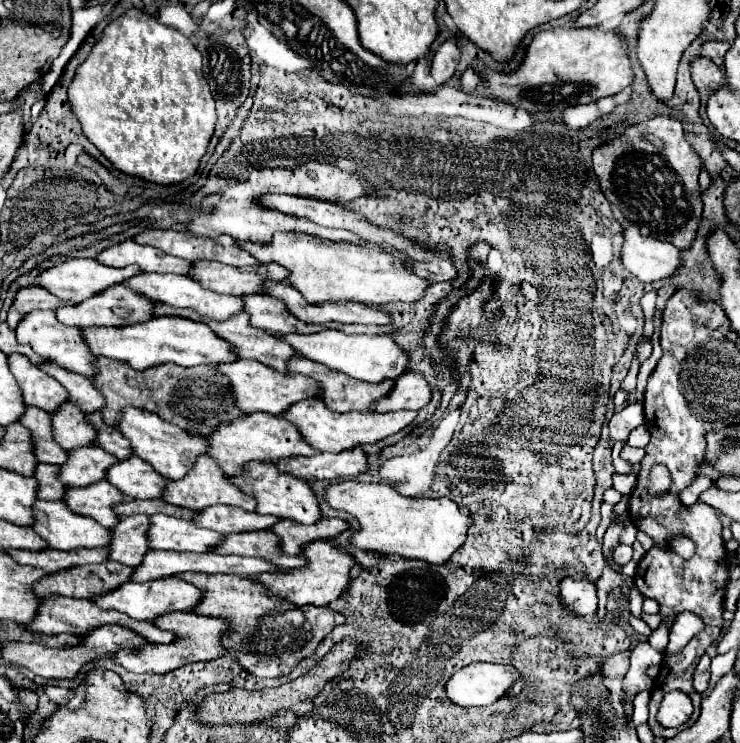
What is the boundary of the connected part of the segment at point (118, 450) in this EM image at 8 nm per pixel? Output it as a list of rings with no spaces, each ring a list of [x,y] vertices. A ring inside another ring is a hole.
[[[99,412],[87,414],[87,422],[91,422],[91,426],[95,426],[95,430],[97,430],[95,446],[113,454],[117,460],[125,460],[133,454],[129,448],[129,440],[125,440],[125,436],[119,430],[115,430],[113,426],[107,426]]]

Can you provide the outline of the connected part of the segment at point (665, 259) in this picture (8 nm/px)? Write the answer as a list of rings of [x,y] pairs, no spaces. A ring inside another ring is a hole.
[[[635,222],[621,226],[621,264],[641,282],[655,282],[669,276],[679,264],[679,250],[671,242],[641,236]]]

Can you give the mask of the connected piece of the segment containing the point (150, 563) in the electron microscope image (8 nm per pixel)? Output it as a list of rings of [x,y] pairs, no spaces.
[[[149,550],[143,556],[143,562],[139,564],[139,568],[133,568],[131,580],[135,582],[147,582],[147,580],[155,580],[155,578],[169,578],[173,574],[179,572],[205,572],[205,574],[237,574],[237,576],[255,576],[261,572],[275,572],[281,570],[277,566],[271,566],[269,562],[261,560],[261,558],[243,558],[243,556],[219,556],[219,554],[211,554],[211,552],[159,552],[159,550]]]

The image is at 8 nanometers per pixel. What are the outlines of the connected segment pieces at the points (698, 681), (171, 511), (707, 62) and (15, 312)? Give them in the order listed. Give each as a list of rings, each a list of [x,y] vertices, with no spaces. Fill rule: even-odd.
[[[705,654],[701,660],[699,660],[699,664],[697,664],[697,668],[695,668],[695,674],[693,674],[693,688],[695,688],[695,692],[703,692],[705,688],[707,688],[707,684],[709,684],[709,656]]]
[[[129,500],[129,502],[119,502],[115,504],[115,512],[121,516],[121,514],[169,514],[169,516],[175,516],[175,518],[187,518],[191,520],[197,512],[193,510],[185,510],[185,508],[179,508],[175,504],[167,504],[165,500]]]
[[[697,56],[693,62],[691,62],[691,78],[693,78],[693,84],[701,96],[701,108],[699,108],[699,114],[703,118],[703,122],[707,124],[709,120],[707,114],[705,114],[705,104],[707,104],[707,98],[711,92],[715,92],[721,82],[723,82],[723,72],[721,68],[711,60],[711,58],[705,58],[705,56]]]
[[[29,286],[29,288],[19,288],[9,312],[7,312],[7,324],[15,330],[19,320],[23,318],[23,314],[31,312],[31,310],[55,310],[59,306],[65,306],[71,302],[59,302],[57,296],[53,296],[51,292],[47,292],[41,286]]]

